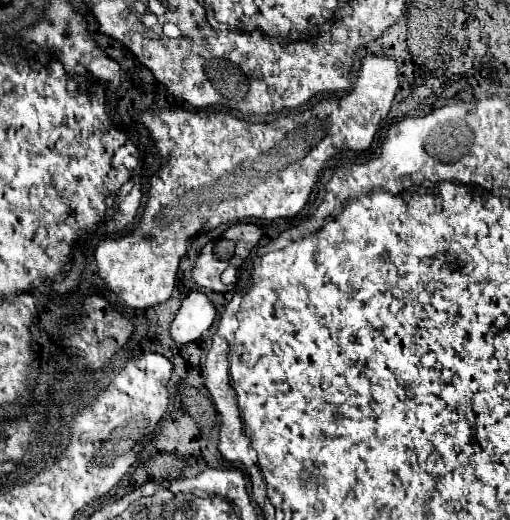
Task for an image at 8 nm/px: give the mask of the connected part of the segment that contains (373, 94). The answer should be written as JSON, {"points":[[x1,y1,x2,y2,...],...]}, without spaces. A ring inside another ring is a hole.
{"points":[[366,56,354,90,342,100,322,100,304,111,278,116,278,124,252,124,214,110,140,112,138,120,150,128,164,170,150,178,150,198,134,232,98,244,98,274,128,306,150,308,170,298,180,258,196,234,240,218,296,216,318,182,322,162,340,150,370,148,398,90,396,74,396,60]]}

